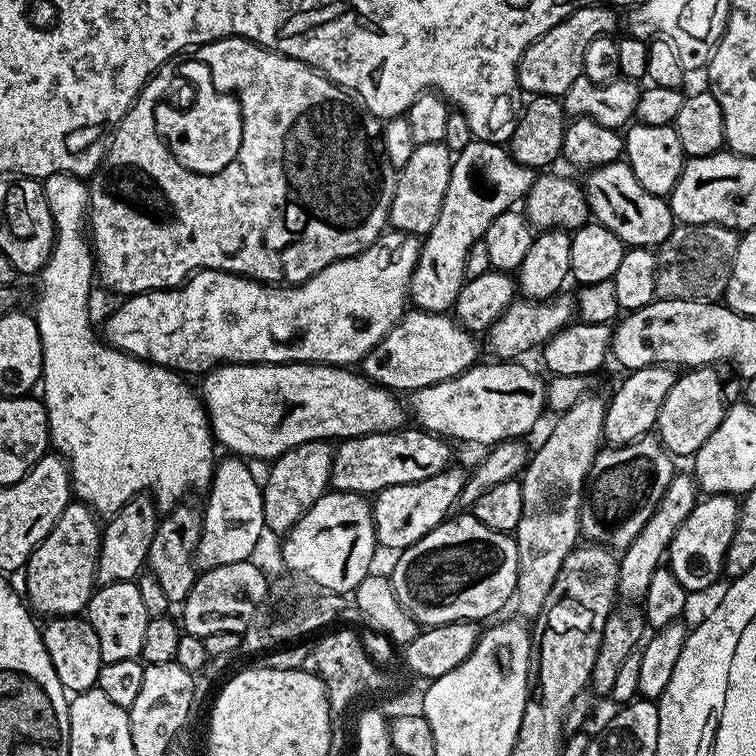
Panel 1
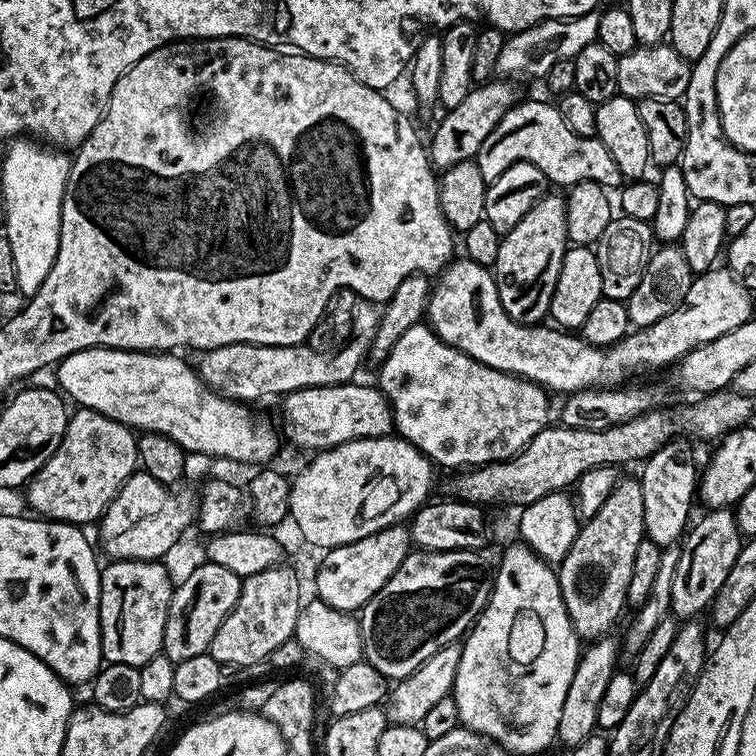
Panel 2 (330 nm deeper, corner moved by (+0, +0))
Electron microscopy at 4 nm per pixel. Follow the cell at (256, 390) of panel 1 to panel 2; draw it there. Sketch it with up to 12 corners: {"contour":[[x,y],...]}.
{"contour":[[87,348],[59,391],[185,453],[275,461],[282,440],[180,356]]}

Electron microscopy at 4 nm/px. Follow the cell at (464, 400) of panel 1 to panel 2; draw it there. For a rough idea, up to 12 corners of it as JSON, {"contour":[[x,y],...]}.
{"contour":[[379,387],[283,397],[282,436],[309,453],[393,431]]}

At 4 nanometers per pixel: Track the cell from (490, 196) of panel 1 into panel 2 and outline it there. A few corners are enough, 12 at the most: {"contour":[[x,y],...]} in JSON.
{"contour":[[513,103],[484,148],[553,185],[622,184],[610,150],[555,103]]}

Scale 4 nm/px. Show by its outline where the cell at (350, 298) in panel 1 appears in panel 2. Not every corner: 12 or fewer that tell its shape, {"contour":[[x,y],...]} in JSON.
{"contour":[[456,258],[426,320],[442,340],[549,393],[623,385],[753,319],[731,270],[610,348],[519,324],[495,275]]}

